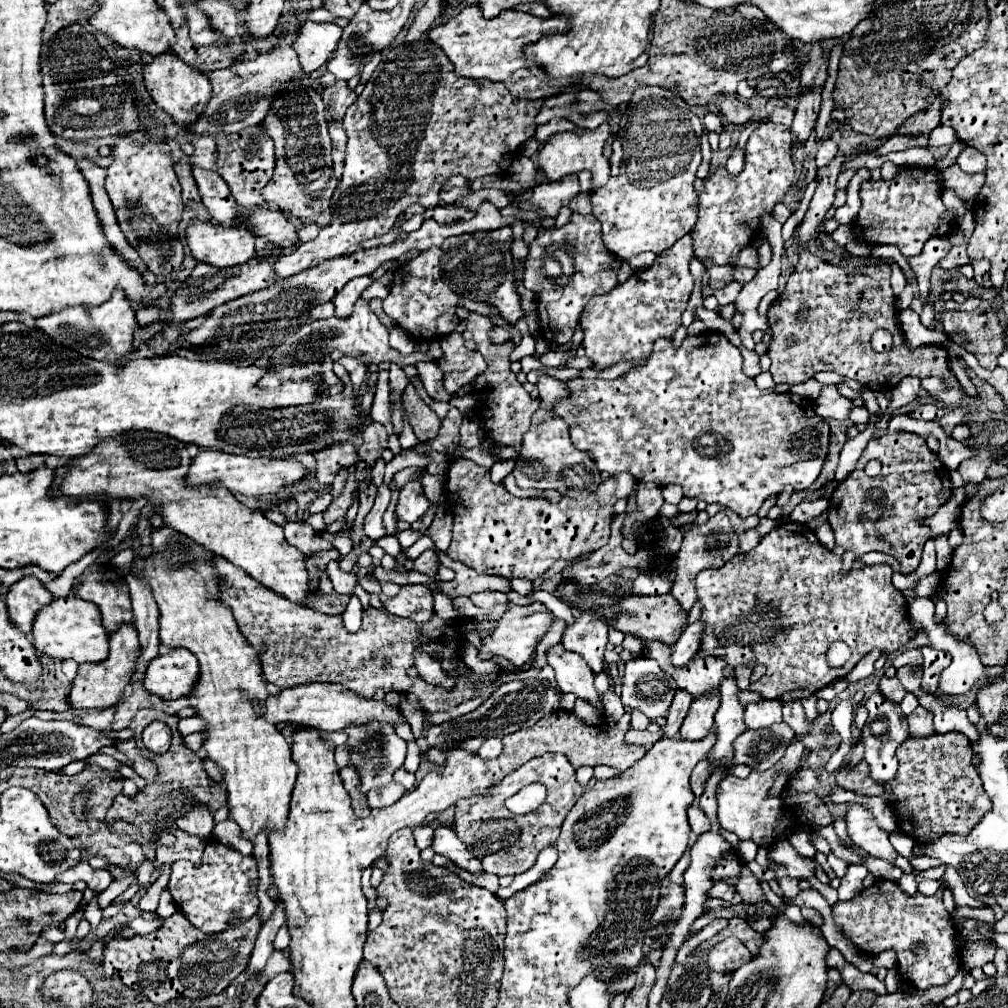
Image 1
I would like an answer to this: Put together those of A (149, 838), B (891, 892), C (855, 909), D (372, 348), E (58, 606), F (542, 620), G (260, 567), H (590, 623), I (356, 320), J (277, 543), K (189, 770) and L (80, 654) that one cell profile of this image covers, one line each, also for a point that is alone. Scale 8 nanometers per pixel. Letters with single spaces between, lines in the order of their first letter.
A K
B C
D I
E L
F
G J
H

